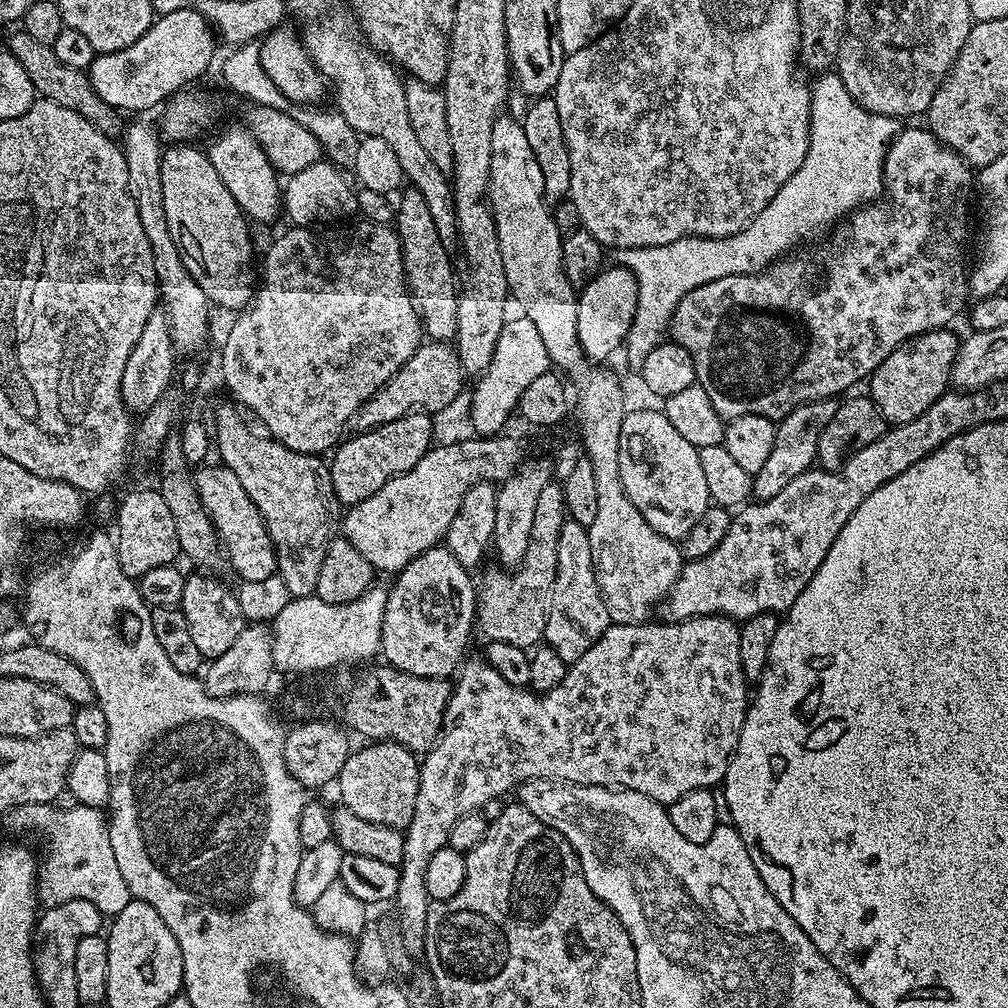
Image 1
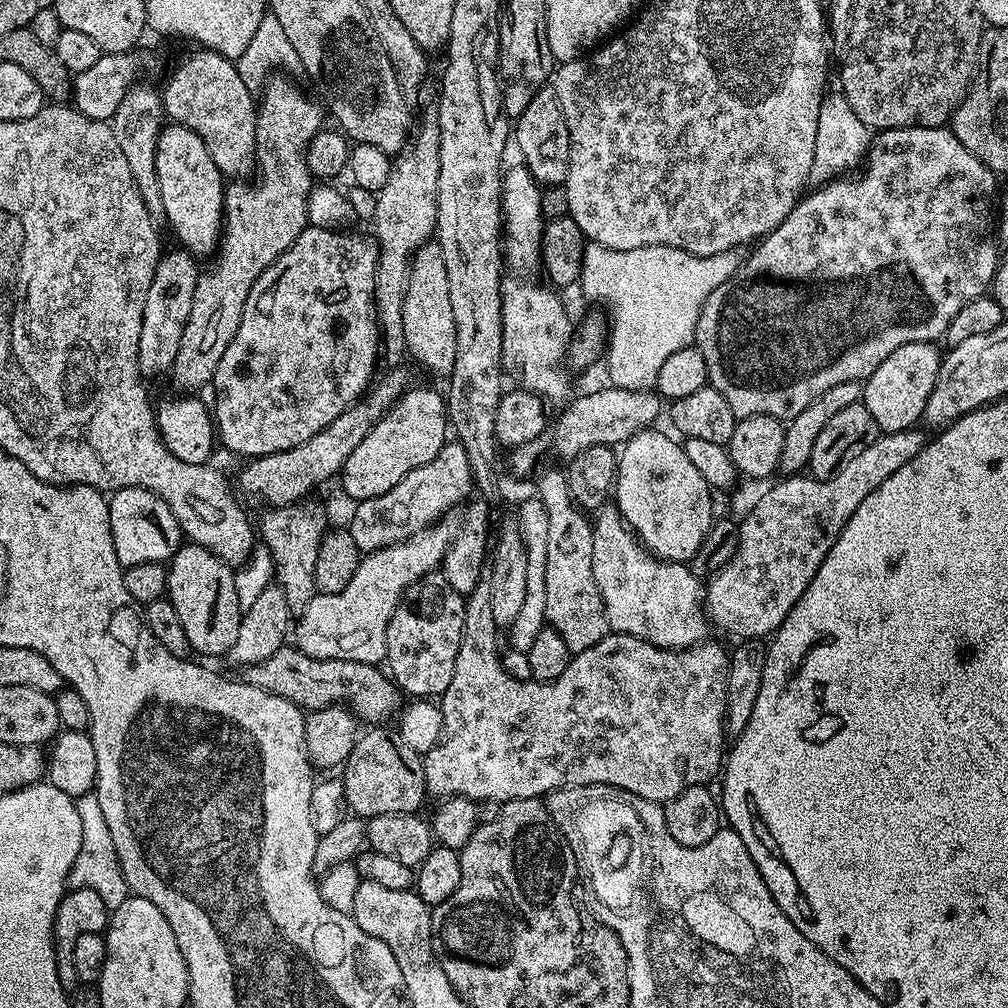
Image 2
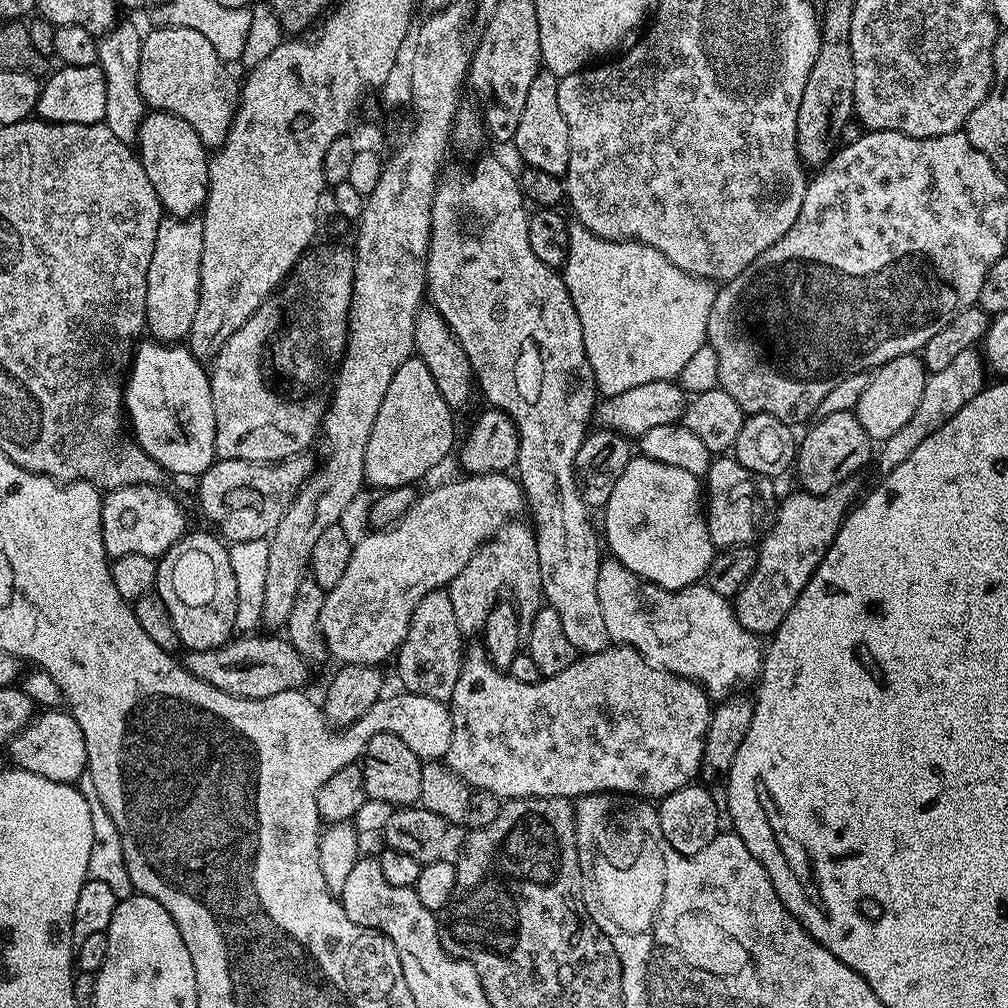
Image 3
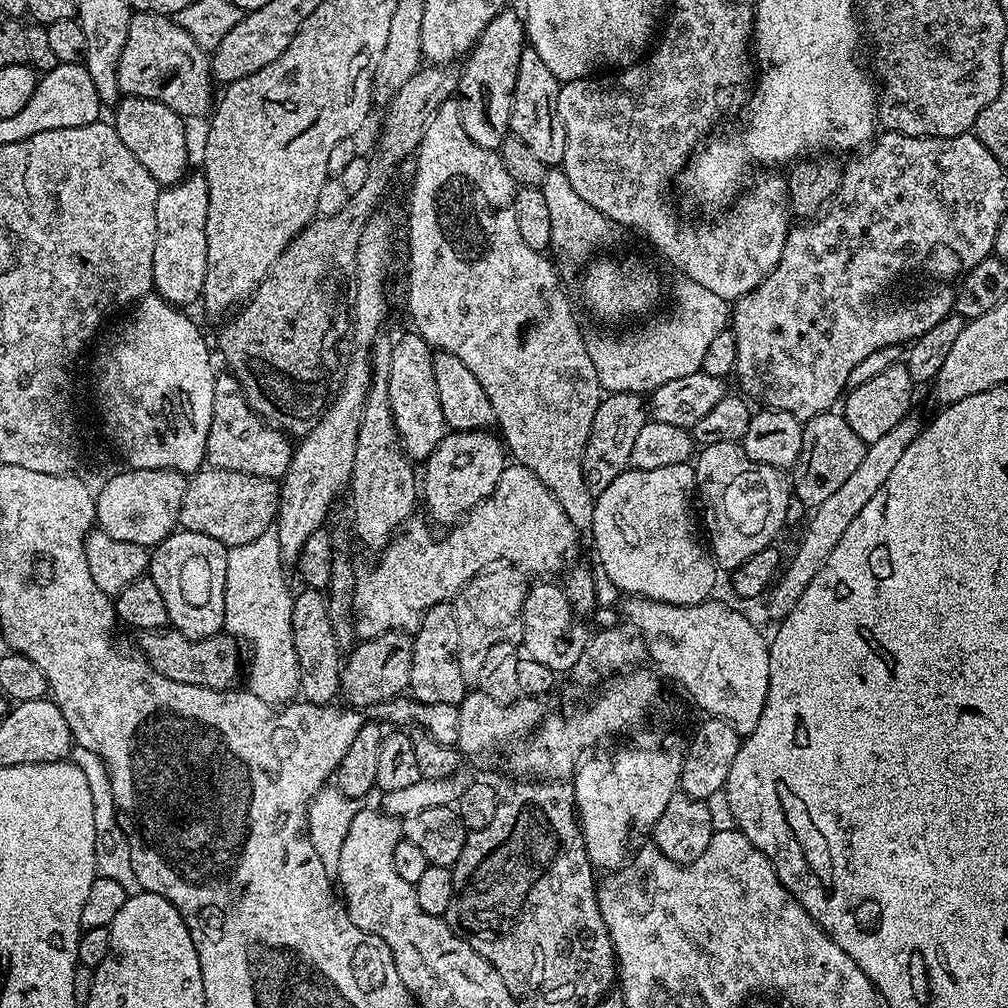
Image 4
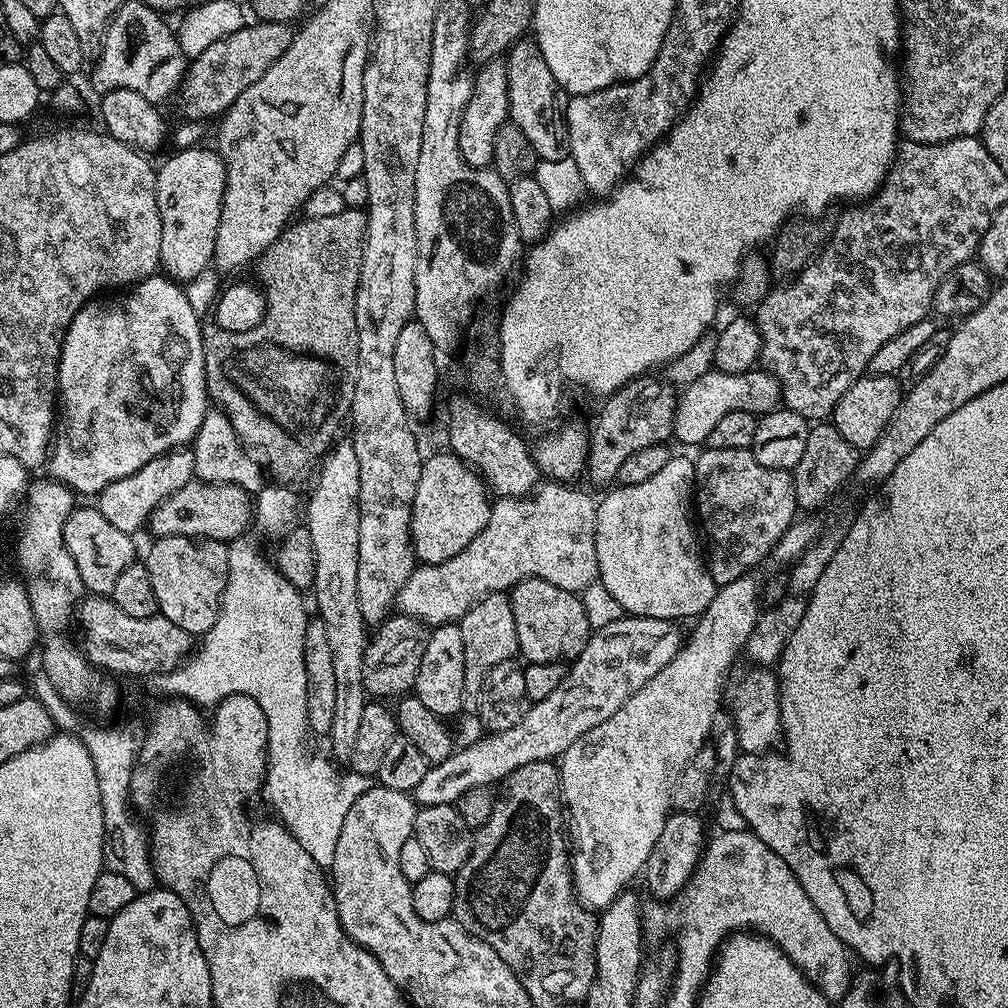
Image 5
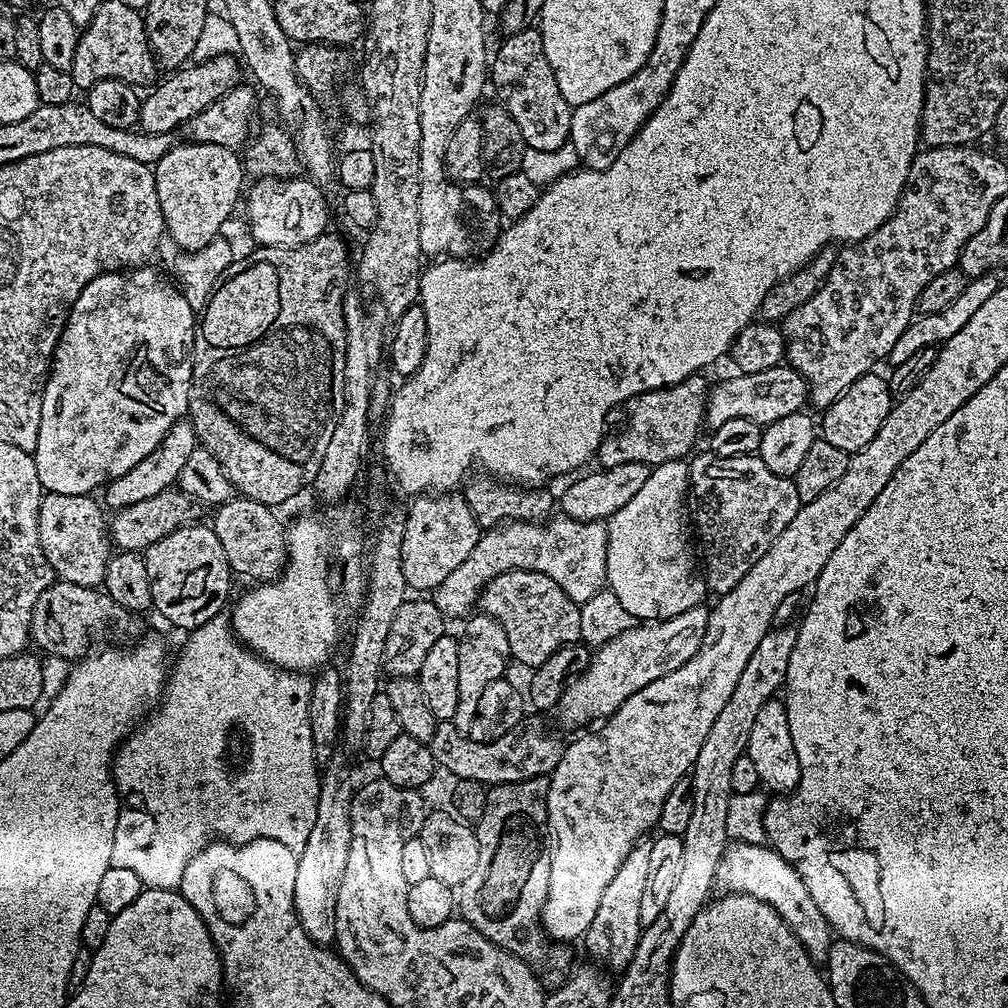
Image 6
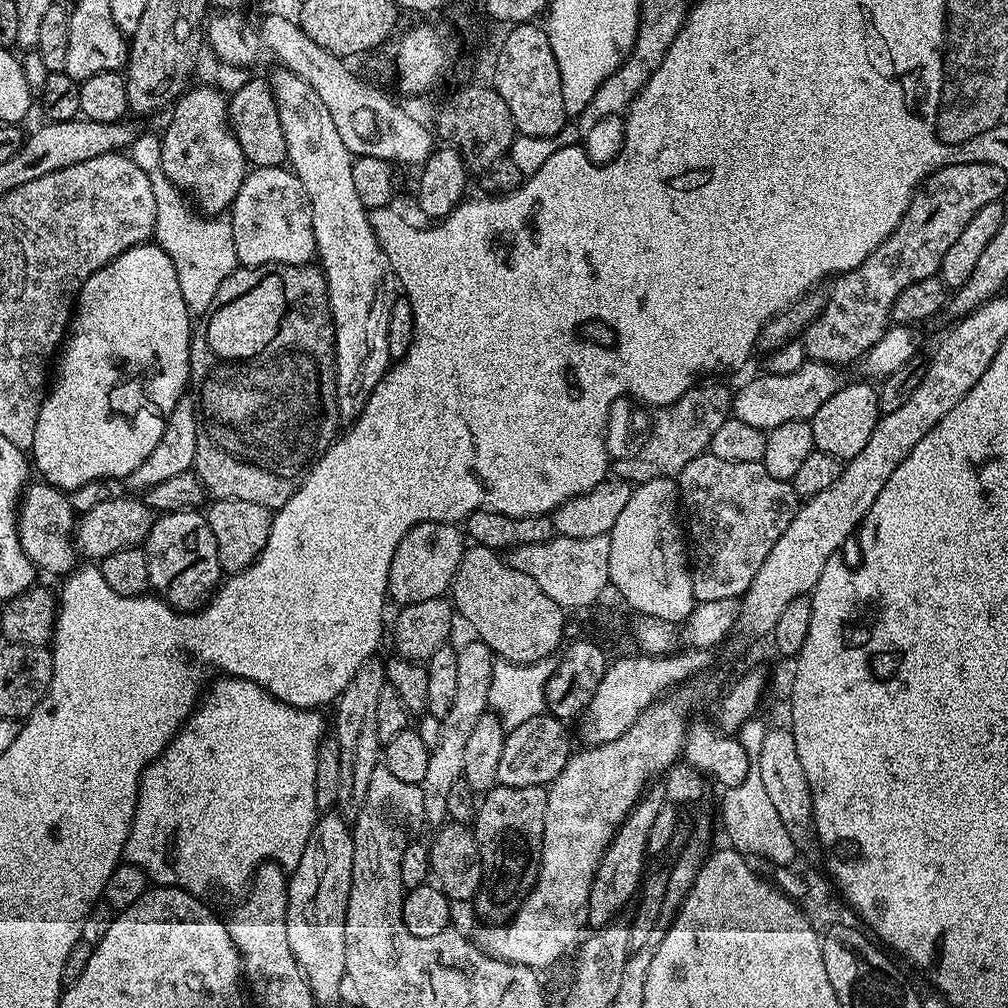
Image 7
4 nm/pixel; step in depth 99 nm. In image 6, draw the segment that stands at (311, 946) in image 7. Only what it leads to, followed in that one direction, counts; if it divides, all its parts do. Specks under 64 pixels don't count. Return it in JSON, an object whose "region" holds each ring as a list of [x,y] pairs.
{"region":[[[337,752],[321,773],[318,814],[310,830],[309,841],[298,854],[298,875],[295,878],[295,908],[300,924],[315,944],[328,946],[336,938],[338,889],[349,858],[352,833],[353,787],[348,787],[350,764],[348,758]]]}

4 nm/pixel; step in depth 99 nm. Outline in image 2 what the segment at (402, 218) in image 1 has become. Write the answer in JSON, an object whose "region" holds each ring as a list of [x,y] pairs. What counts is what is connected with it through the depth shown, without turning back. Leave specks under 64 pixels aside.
{"region":[[[436,242],[424,244],[412,255],[408,271],[408,285],[402,302],[402,334],[407,355],[413,356],[426,371],[442,378],[450,376],[457,357],[457,331],[449,289],[442,250]]]}

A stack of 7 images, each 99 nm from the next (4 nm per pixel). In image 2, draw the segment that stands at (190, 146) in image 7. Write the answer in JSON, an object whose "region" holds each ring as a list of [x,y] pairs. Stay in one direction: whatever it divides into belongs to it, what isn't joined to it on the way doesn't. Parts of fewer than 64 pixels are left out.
{"region":[[[179,246],[165,251],[154,270],[154,282],[146,293],[146,306],[142,310],[142,338],[138,338],[138,366],[141,377],[171,373],[172,363],[182,343],[182,330],[186,330],[186,318],[190,318],[190,306],[194,302],[194,286],[198,275],[197,257]]]}

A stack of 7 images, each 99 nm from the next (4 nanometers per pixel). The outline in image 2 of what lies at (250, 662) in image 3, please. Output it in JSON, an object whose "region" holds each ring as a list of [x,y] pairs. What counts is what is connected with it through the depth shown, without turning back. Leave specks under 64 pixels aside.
{"region":[[[285,646],[278,649],[274,654],[270,654],[270,658],[266,658],[260,664],[247,665],[243,669],[242,679],[245,684],[258,686],[270,694],[278,694],[278,698],[286,698],[290,702],[294,702],[299,708],[303,708],[305,713],[317,712],[323,708],[328,708],[331,704],[339,704],[351,708],[352,715],[356,717],[357,721],[364,723],[365,720],[365,725],[380,726],[388,722],[392,715],[393,719],[402,708],[400,689],[383,671],[380,673],[380,670],[375,664],[363,664],[353,660],[310,658],[295,646]]]}

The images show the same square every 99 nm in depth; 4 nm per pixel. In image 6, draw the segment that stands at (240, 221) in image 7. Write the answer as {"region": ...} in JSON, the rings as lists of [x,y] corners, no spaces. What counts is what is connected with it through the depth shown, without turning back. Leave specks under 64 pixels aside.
{"region":[[[264,178],[259,182],[256,182],[256,185],[252,188],[252,193],[250,193],[250,188],[250,191],[246,196],[246,204],[248,200],[248,228],[252,231],[253,238],[257,240],[255,242],[257,245],[267,246],[270,248],[297,248],[300,244],[308,244],[311,240],[317,240],[319,236],[325,235],[327,228],[324,227],[328,224],[328,202],[324,198],[323,192],[320,190],[321,185],[311,178],[303,178],[304,180],[300,179],[301,178],[288,178],[281,182],[276,178]]]}

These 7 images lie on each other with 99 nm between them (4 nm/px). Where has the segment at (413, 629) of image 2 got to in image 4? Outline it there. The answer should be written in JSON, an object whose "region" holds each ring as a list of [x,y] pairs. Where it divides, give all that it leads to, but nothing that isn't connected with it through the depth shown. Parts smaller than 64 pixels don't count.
{"region":[[[451,603],[430,606],[412,636],[412,665],[408,683],[411,699],[420,704],[450,702],[459,706],[466,695],[466,681],[458,666],[458,622]]]}

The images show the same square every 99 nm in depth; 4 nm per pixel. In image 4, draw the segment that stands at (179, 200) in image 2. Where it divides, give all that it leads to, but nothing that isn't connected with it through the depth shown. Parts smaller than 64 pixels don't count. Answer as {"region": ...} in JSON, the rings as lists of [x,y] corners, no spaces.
{"region":[[[124,96],[120,103],[115,105],[116,120],[114,127],[118,138],[126,142],[126,150],[146,166],[146,170],[156,179],[156,183],[161,186],[177,184],[185,176],[189,175],[188,168],[188,132],[184,129],[185,121],[170,106],[162,106],[162,102],[157,100],[147,100],[141,96]]]}

